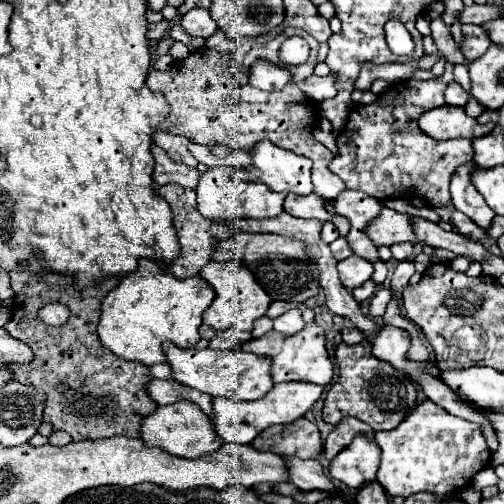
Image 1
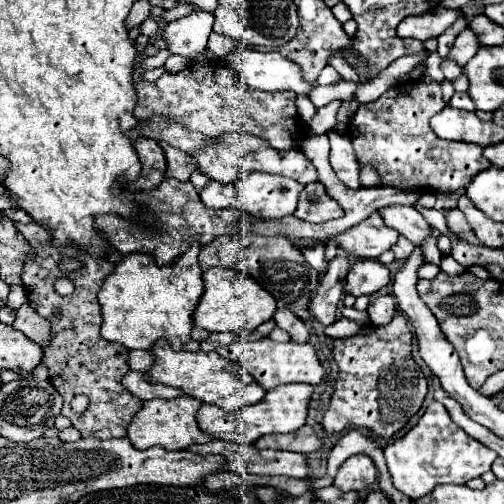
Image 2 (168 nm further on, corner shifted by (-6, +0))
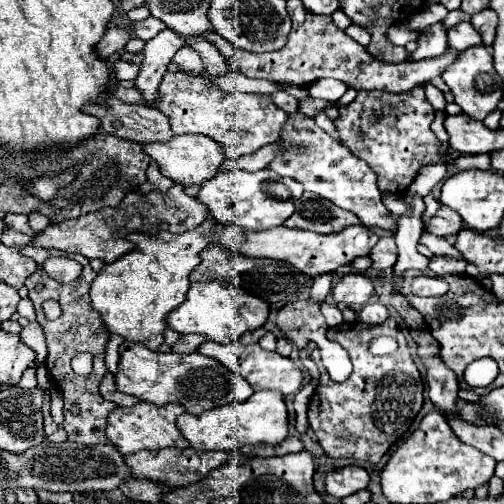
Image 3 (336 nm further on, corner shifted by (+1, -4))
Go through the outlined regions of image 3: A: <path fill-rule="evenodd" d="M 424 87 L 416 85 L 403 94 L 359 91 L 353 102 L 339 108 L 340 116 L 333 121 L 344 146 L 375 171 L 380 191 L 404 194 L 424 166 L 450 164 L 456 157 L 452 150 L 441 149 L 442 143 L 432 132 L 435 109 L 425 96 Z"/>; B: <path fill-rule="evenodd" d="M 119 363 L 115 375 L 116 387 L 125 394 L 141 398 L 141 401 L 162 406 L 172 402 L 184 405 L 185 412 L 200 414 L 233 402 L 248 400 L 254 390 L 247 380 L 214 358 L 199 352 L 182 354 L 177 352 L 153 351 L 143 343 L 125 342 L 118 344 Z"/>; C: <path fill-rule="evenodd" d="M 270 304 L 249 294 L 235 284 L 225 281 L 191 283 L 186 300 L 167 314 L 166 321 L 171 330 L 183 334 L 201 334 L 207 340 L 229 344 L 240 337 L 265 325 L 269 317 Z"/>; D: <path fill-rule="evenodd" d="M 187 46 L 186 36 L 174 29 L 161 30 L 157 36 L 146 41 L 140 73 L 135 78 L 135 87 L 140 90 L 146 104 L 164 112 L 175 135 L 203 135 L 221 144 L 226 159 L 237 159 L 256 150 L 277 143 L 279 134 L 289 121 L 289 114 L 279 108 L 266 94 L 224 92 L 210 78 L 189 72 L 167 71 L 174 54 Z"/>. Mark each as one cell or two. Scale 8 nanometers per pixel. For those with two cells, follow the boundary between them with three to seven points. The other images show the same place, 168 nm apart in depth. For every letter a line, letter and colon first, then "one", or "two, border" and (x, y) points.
A: one
B: one
C: one
D: two, border (166, 70), (159, 83), (158, 95), (150, 104)

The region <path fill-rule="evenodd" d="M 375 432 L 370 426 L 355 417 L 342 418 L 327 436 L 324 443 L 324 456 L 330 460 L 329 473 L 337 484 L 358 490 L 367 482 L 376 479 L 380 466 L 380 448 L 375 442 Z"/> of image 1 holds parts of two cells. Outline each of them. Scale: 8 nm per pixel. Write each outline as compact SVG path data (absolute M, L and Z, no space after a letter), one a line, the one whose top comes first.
M355 417L342 418L325 440L323 450L325 458L333 460L357 434L365 434L372 439L375 437L375 432L361 420Z
M357 434L330 462L328 475L331 479L337 484L358 490L376 479L380 466L380 448L375 439Z

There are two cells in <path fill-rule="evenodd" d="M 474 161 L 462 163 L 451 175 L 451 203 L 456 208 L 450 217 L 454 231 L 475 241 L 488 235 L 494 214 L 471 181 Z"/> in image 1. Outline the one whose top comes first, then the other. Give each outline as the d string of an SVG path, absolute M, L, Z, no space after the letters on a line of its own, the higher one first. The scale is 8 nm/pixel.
M474 161L462 163L462 166L456 168L450 180L450 202L458 212L463 212L473 220L473 223L488 230L496 214L471 181L471 173L474 170L476 170Z
M455 210L450 218L450 222L454 226L454 231L460 232L460 234L463 234L463 236L469 239L479 241L488 235L488 231L485 228L481 228L477 223L473 223L473 220L463 214L463 212Z

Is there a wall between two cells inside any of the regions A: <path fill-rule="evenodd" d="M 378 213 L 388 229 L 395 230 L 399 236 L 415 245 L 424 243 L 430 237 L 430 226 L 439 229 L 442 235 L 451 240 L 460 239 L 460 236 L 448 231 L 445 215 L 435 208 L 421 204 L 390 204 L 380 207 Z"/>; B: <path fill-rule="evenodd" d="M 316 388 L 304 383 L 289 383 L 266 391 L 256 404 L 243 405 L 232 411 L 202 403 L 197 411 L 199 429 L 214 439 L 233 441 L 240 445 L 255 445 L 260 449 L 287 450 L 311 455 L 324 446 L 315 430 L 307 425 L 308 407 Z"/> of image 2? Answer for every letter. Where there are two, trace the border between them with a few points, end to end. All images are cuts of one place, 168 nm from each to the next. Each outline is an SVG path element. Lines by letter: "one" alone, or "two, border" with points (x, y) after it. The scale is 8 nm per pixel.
A: two, border (412, 207), (420, 215), (430, 225)
B: two, border (305, 423), (294, 431), (262, 435), (254, 444)

